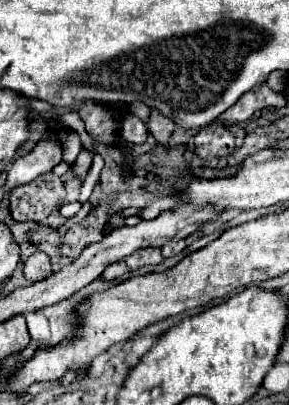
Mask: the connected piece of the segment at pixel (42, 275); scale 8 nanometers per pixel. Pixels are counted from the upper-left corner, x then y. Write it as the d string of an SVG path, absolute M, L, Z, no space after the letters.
M41 251L33 253L27 261L25 261L25 269L23 269L23 275L25 279L29 281L43 281L51 275L51 263L49 263L49 257Z

